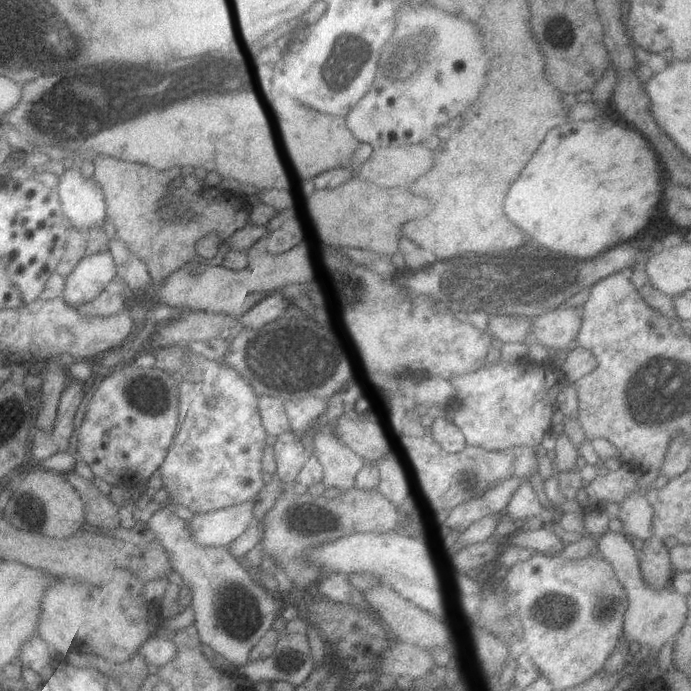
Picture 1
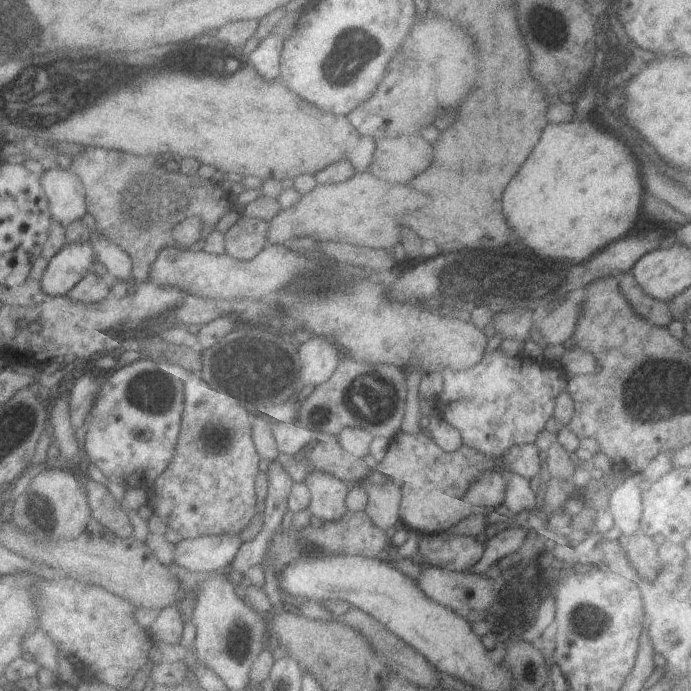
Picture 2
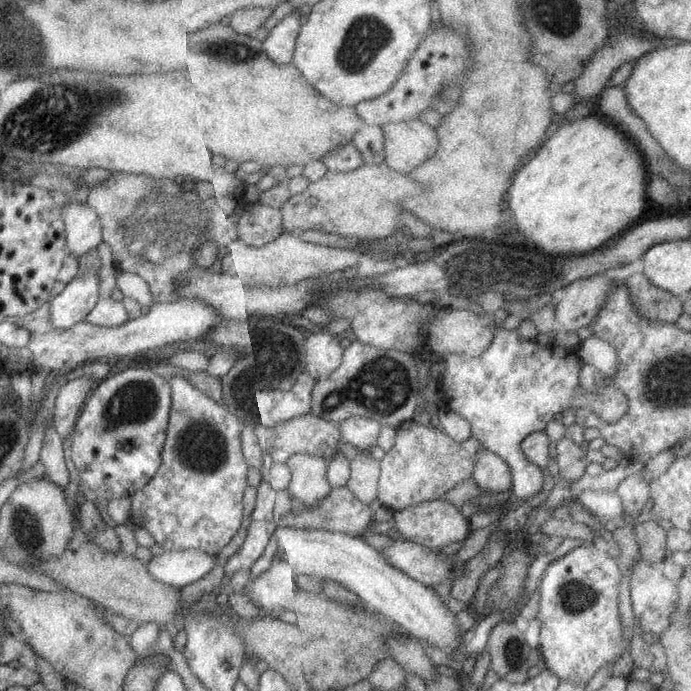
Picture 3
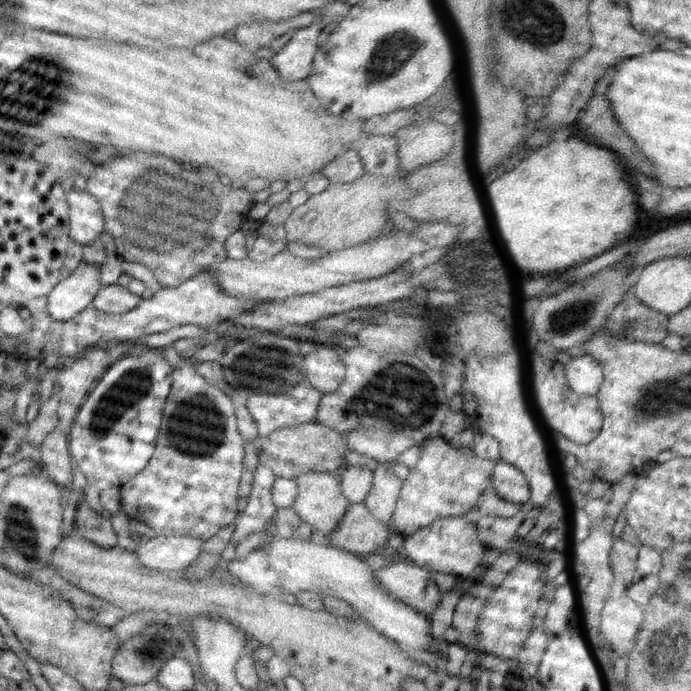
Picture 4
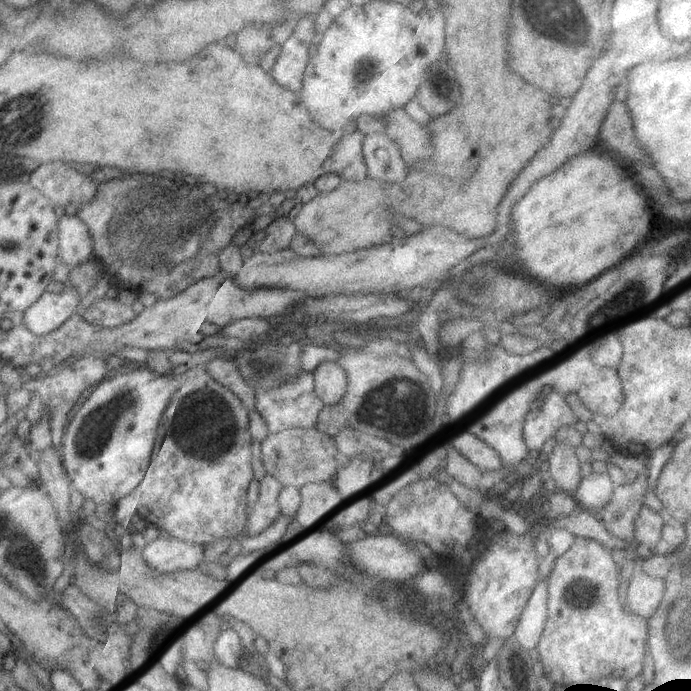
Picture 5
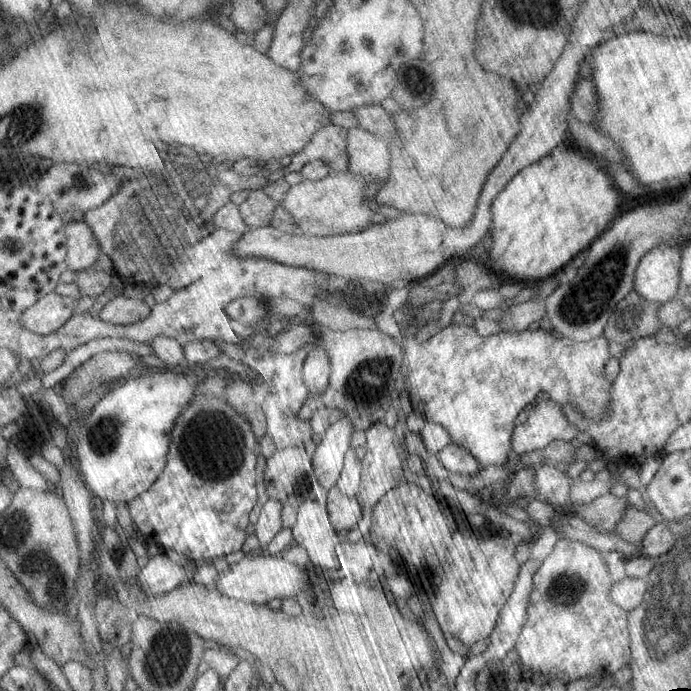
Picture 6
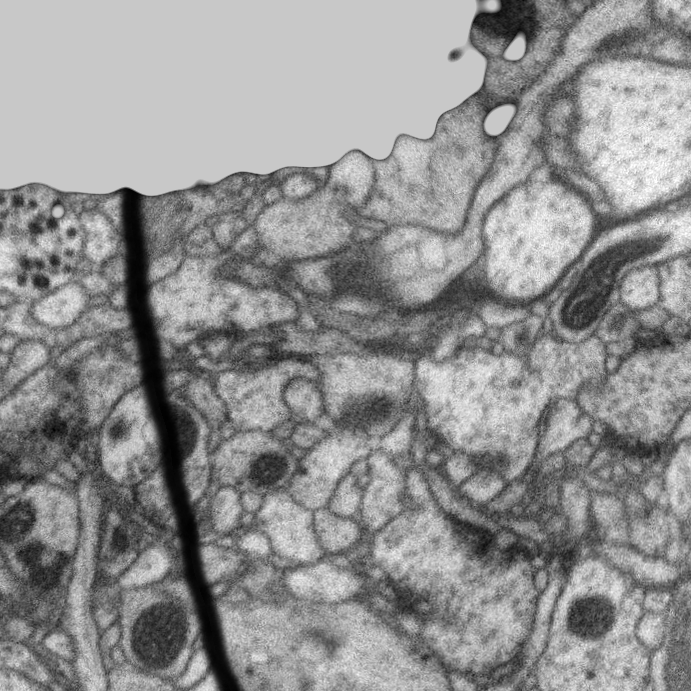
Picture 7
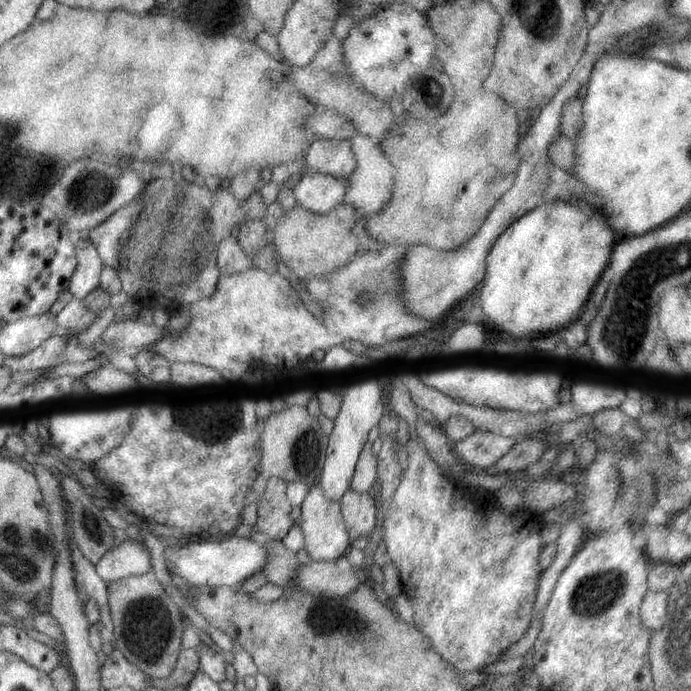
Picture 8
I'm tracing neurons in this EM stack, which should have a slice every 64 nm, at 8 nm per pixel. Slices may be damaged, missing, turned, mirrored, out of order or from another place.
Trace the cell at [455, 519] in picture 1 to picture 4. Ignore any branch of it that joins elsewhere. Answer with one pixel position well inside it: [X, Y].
[510, 484]

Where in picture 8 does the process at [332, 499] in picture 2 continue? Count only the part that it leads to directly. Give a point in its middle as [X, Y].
[325, 533]

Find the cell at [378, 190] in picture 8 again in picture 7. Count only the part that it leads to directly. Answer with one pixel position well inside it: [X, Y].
[352, 172]

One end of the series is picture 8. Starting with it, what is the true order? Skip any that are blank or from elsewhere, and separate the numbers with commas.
8, 7, 6, 5, 4, 3, 2, 1

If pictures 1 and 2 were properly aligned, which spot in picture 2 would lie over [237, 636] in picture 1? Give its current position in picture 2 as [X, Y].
[234, 658]

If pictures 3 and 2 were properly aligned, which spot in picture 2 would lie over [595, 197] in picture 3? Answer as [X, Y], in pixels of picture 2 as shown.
[583, 207]

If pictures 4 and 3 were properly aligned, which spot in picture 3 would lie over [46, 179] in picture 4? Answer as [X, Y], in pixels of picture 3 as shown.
[45, 203]

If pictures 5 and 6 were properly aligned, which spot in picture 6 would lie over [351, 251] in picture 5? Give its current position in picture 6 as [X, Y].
[340, 236]

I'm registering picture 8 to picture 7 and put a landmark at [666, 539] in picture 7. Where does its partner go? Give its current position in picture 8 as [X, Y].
[688, 511]

